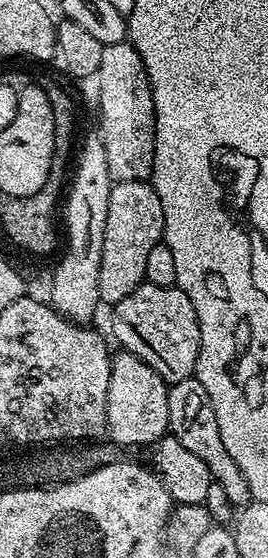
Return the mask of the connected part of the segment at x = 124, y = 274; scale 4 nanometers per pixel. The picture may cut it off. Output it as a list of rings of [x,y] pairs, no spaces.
[[[150,181],[145,182],[115,182],[109,192],[109,212],[105,212],[105,240],[101,240],[101,276],[97,280],[99,301],[113,308],[129,292],[133,292],[145,281],[145,263],[149,251],[158,242],[163,241],[163,213],[161,200],[151,187]]]

